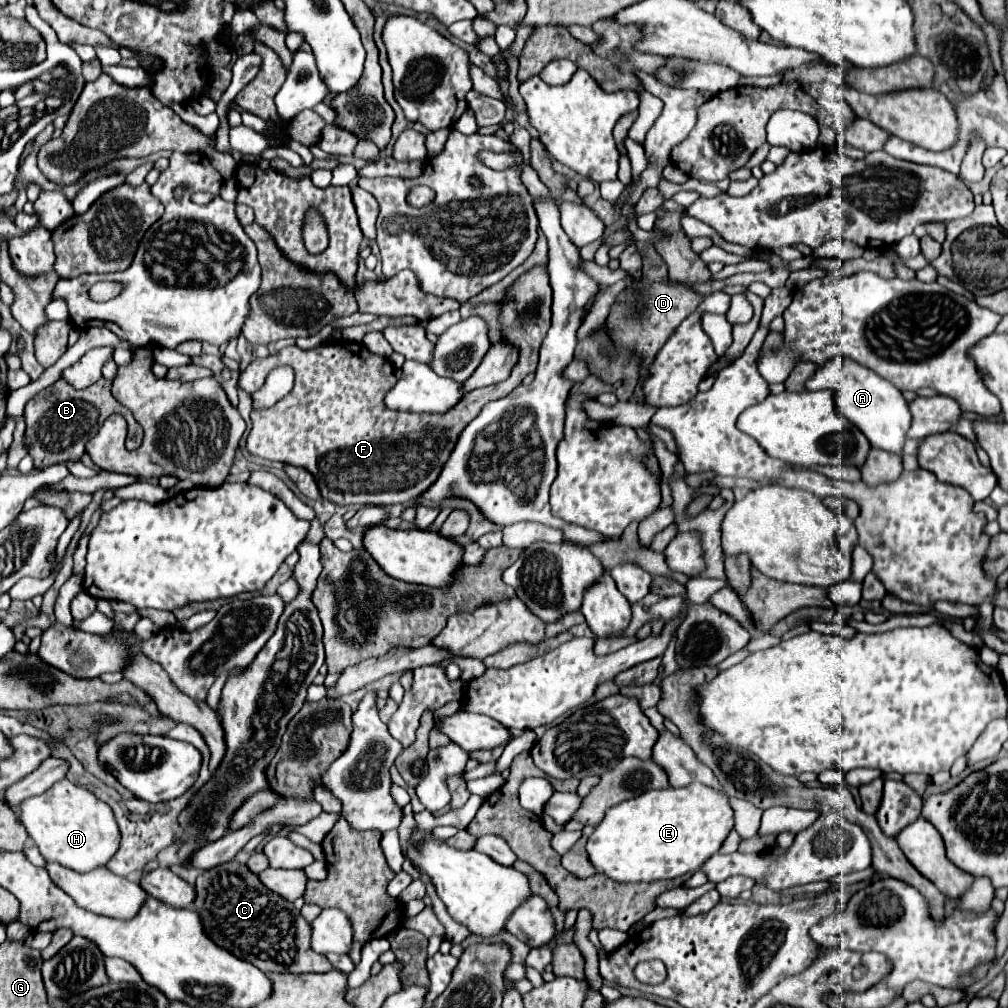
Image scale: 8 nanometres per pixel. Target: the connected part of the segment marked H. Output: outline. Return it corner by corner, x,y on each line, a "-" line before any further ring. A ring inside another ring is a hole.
68,779
58,781
38,797
28,797
28,801
22,801
18,809
18,821
26,827
42,857
72,871
88,873
94,867
106,865
120,845
120,829
112,809
96,799
88,789
78,787

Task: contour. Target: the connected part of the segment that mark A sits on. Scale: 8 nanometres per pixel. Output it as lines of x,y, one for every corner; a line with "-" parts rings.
842,357
842,375
844,377
838,389
834,391
838,411
844,413
844,417
848,417
848,421
852,421
868,437
872,447
900,455
902,445
906,441
906,431
912,421
908,403
902,397
902,393
890,381
884,381
880,375
858,365
848,357

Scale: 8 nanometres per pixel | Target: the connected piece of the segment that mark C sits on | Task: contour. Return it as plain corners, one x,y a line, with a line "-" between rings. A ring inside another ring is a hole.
228,861
202,871
194,883
196,901
194,911
200,915
204,933
222,949
230,951
238,959
246,959
260,971
274,973
326,973
332,963
312,951
310,947
310,923
300,915
300,911
266,889
244,863

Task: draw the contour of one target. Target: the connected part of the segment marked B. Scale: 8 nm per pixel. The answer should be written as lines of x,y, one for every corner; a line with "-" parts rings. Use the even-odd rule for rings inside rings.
104,377
82,391
74,389
64,379
58,379
54,385
42,389
26,403
26,431
32,431
30,455
34,457
34,463
38,469
44,469
48,465
62,463
62,461
78,461
84,453
84,445
92,437
92,425
96,433
98,427
104,423
104,419
112,413
120,413
126,417
129,429
125,441
126,449
134,451
140,447
144,431
132,417
132,413
112,397
110,387
112,383

